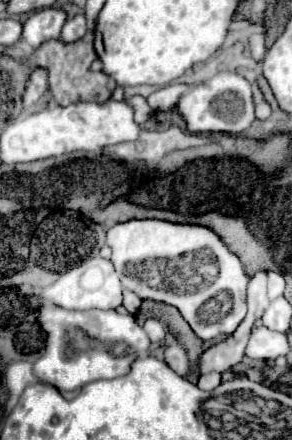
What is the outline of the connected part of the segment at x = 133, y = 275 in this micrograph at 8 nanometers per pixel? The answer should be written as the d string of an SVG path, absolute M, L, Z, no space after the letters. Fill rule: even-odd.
M153 219L127 221L107 231L107 245L111 247L111 261L123 287L133 291L139 299L177 307L201 341L227 335L227 307L229 333L233 333L243 321L247 311L245 289L249 277L245 275L241 261L211 229L197 225L169 225L169 221Z

